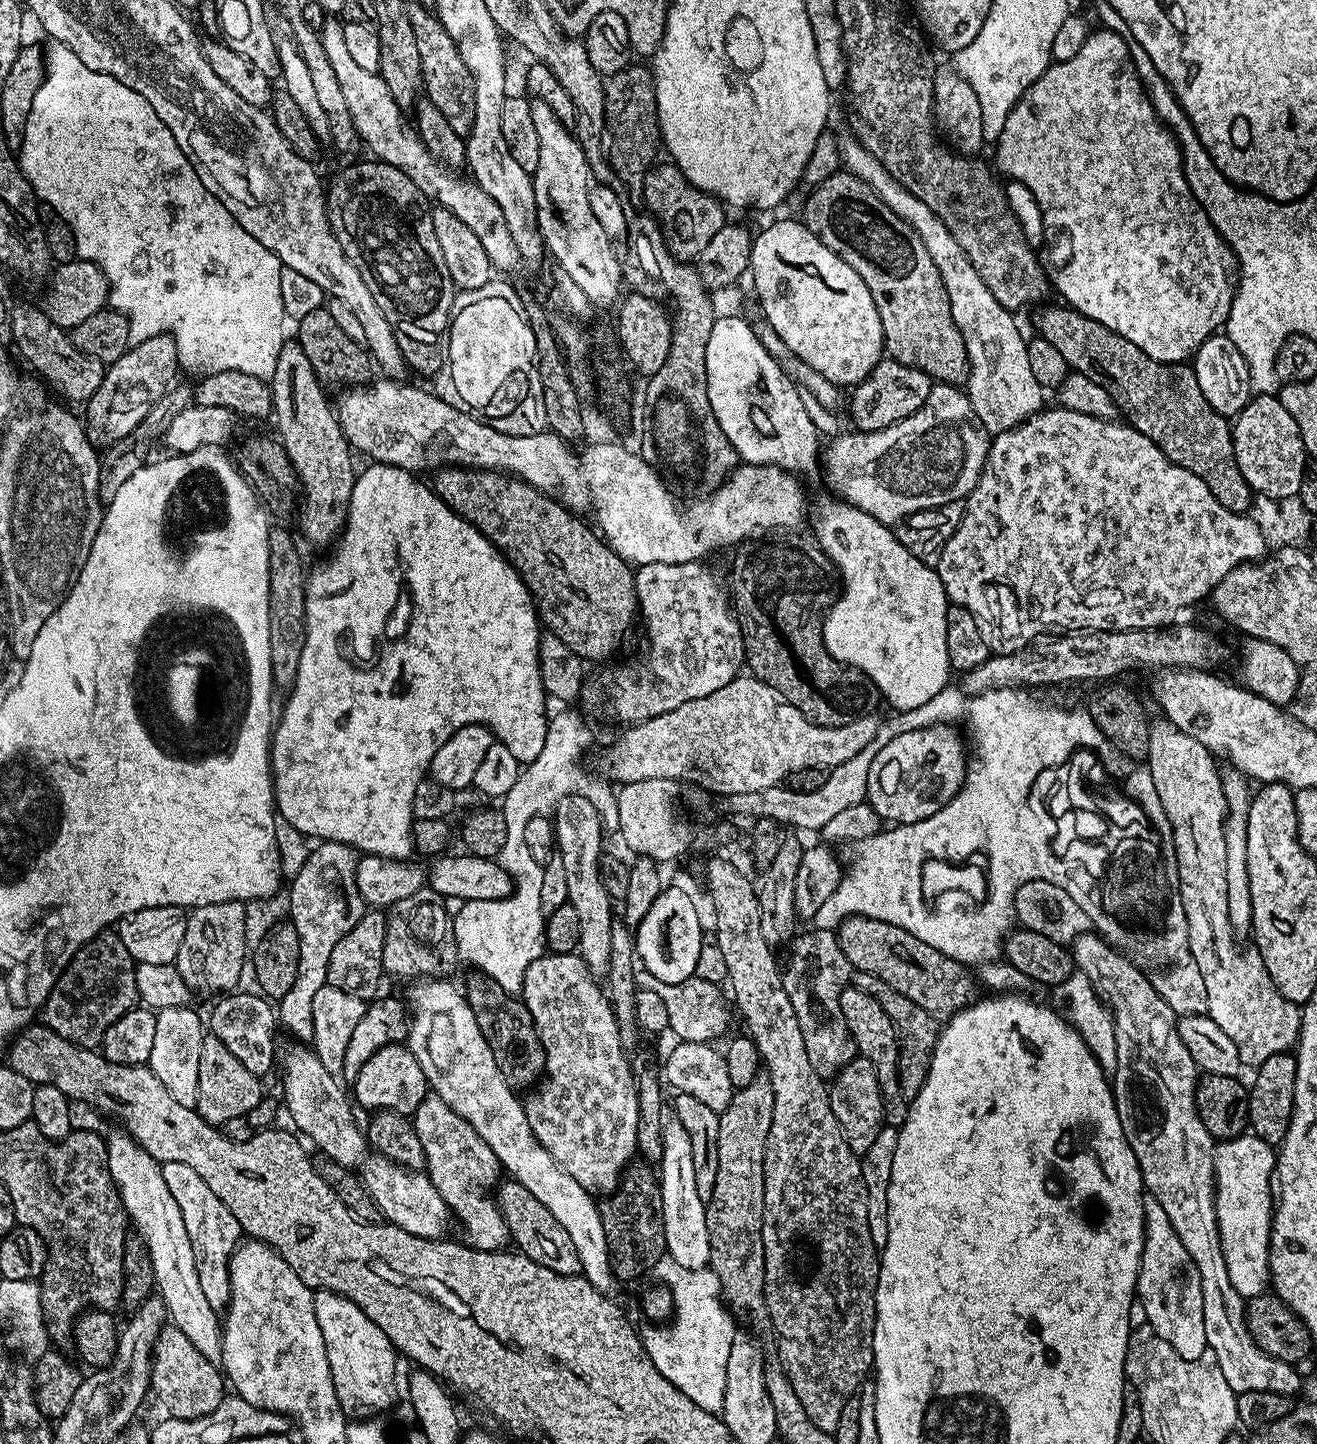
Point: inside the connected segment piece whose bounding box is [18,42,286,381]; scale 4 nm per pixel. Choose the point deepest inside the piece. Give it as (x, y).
(177, 262)

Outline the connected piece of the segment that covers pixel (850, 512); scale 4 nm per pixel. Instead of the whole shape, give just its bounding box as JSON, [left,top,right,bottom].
[814,498,952,713]

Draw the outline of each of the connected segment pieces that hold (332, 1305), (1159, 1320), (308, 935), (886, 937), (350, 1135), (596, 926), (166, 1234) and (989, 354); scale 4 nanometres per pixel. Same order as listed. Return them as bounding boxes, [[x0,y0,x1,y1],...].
[[312,1291,398,1418],[1136,1197,1208,1360],[278,840,366,1041],[838,916,977,1021],[280,1042,368,1168],[554,796,614,977],[106,1132,222,1361],[839,139,1046,434]]

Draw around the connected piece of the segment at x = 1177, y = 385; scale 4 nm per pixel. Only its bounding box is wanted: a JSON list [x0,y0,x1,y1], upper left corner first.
[1035,302,1254,513]

